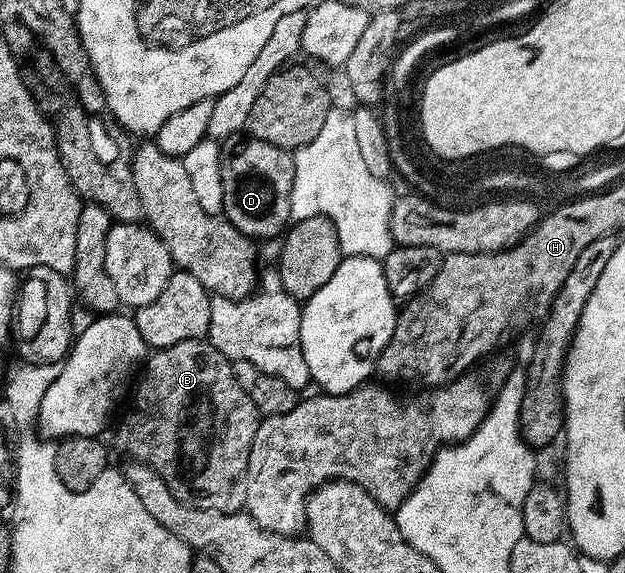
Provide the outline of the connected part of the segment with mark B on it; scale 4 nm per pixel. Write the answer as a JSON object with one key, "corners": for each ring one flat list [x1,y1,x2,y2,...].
{"corners":[[205,338,189,339,188,341,180,341,171,347,157,348,145,360,137,383,133,388,133,391,135,390,134,404,131,405,130,412,123,417,122,424,118,427,119,449,127,451,131,460,146,463,152,467,154,472,164,481,164,485,168,485,168,489,172,489,175,497,187,503,188,506,199,507,205,511,219,511,225,515,241,512,246,505,246,470,248,469,248,457,252,453,252,441,256,437,256,429,260,422,260,412,258,406,248,397,248,393,244,393,244,389,240,389,234,376,233,362,226,359,224,353,220,353,220,349,213,347]]}

